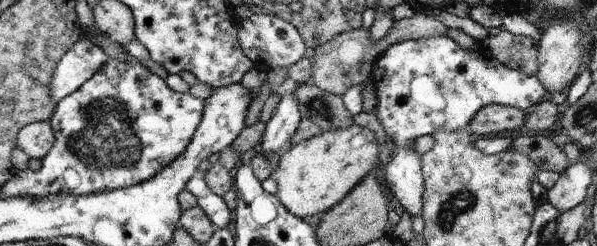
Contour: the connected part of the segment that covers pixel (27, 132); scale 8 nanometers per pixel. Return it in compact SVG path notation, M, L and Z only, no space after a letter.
M49 121L31 123L19 133L18 148L29 154L30 158L41 160L54 146L54 129Z

